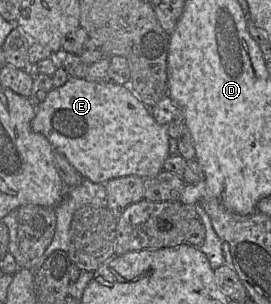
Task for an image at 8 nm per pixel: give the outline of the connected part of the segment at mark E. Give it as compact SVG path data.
M70 77L67 82L59 87L53 88L48 92L44 101L40 102L36 109L36 115L31 122L31 128L34 132L44 135L55 151L63 154L69 163L86 179L93 183L105 184L111 179L124 176L137 176L142 179L154 177L163 170L163 164L170 155L169 152L169 135L166 127L158 124L152 115L152 108L147 107L137 96L126 86L114 82L98 83L87 81L85 79Z

